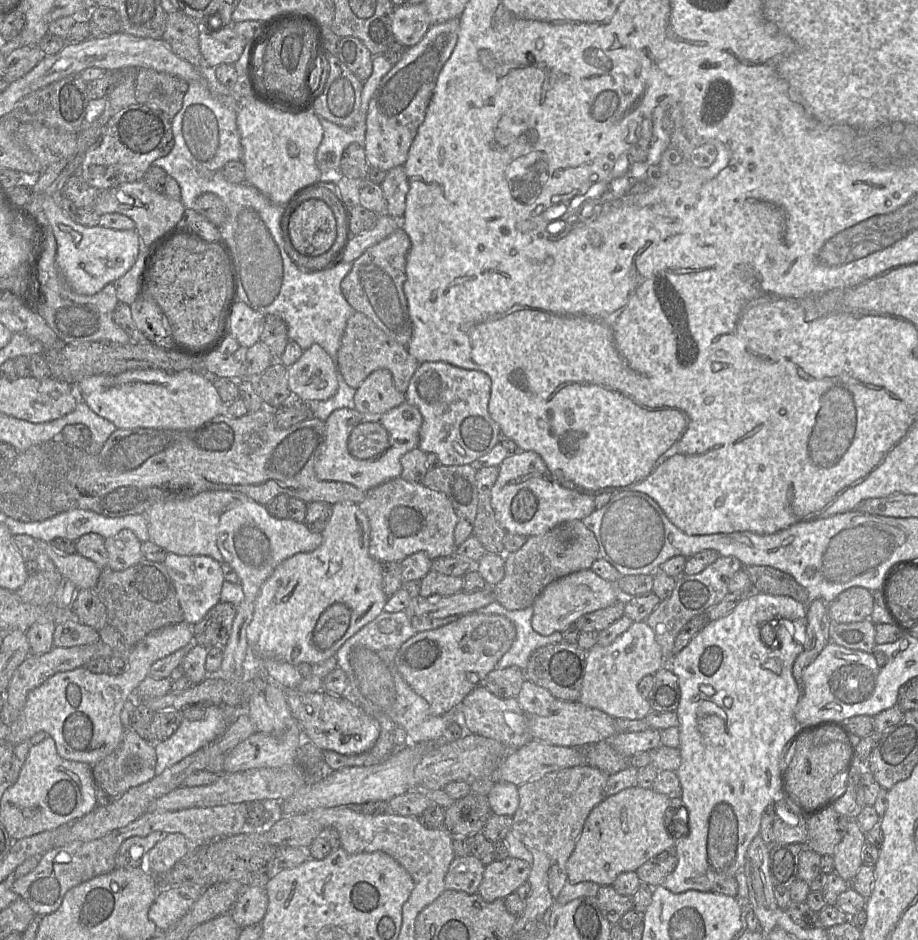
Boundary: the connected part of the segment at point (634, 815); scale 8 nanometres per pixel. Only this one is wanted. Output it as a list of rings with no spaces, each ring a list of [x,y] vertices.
[[[638,786],[605,797],[587,816],[566,863],[568,882],[578,884],[589,881],[599,886],[612,886],[619,874],[635,872],[659,853],[673,850],[675,841],[664,826],[664,815],[671,800],[652,788]]]

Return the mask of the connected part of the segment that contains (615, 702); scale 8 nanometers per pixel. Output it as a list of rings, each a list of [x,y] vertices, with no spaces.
[[[645,621],[633,622],[628,630],[608,646],[596,644],[588,651],[578,701],[585,706],[599,709],[615,719],[644,719],[652,709],[648,699],[640,694],[638,684],[644,676],[655,675],[663,667],[665,667],[665,658],[653,629]]]

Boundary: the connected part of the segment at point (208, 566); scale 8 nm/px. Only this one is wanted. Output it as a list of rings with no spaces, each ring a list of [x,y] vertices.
[[[167,553],[163,564],[174,584],[183,612],[183,621],[189,625],[200,622],[207,612],[220,602],[220,593],[225,581],[220,563],[209,556]]]

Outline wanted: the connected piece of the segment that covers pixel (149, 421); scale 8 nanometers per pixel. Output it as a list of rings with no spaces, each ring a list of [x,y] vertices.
[[[138,369],[113,376],[89,376],[70,385],[75,386],[80,401],[85,402],[98,416],[112,422],[117,429],[186,430],[225,412],[225,404],[214,384],[191,370],[165,372],[159,369]]]

